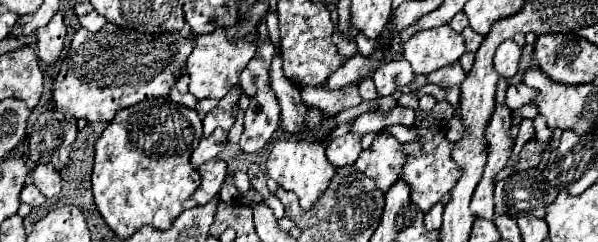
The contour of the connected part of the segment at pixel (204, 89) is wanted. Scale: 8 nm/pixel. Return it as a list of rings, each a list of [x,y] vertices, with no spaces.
[[[217,28],[211,34],[201,34],[195,36],[193,40],[193,50],[185,62],[185,70],[191,78],[189,82],[189,92],[197,98],[217,98],[221,100],[233,86],[239,84],[239,74],[241,70],[247,66],[247,62],[253,58],[255,54],[255,46],[251,42],[245,40],[237,40],[237,42],[229,42],[225,36],[225,28]]]

